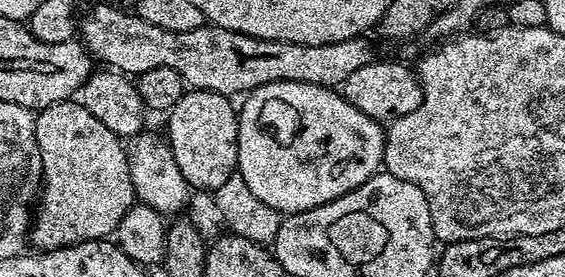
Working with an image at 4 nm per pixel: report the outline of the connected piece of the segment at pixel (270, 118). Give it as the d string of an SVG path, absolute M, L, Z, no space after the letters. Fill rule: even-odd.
M271 82L265 86L258 87L251 91L243 99L244 107L241 105L238 110L240 123L238 124L238 160L236 168L242 180L250 187L250 192L262 200L262 204L270 204L270 208L280 211L281 215L299 214L301 210L313 210L327 202L333 202L344 194L349 194L354 188L358 188L366 179L372 177L383 167L385 144L387 142L386 130L379 122L375 122L370 116L366 116L354 104L350 104L344 98L343 93L327 86L316 86L312 82Z

